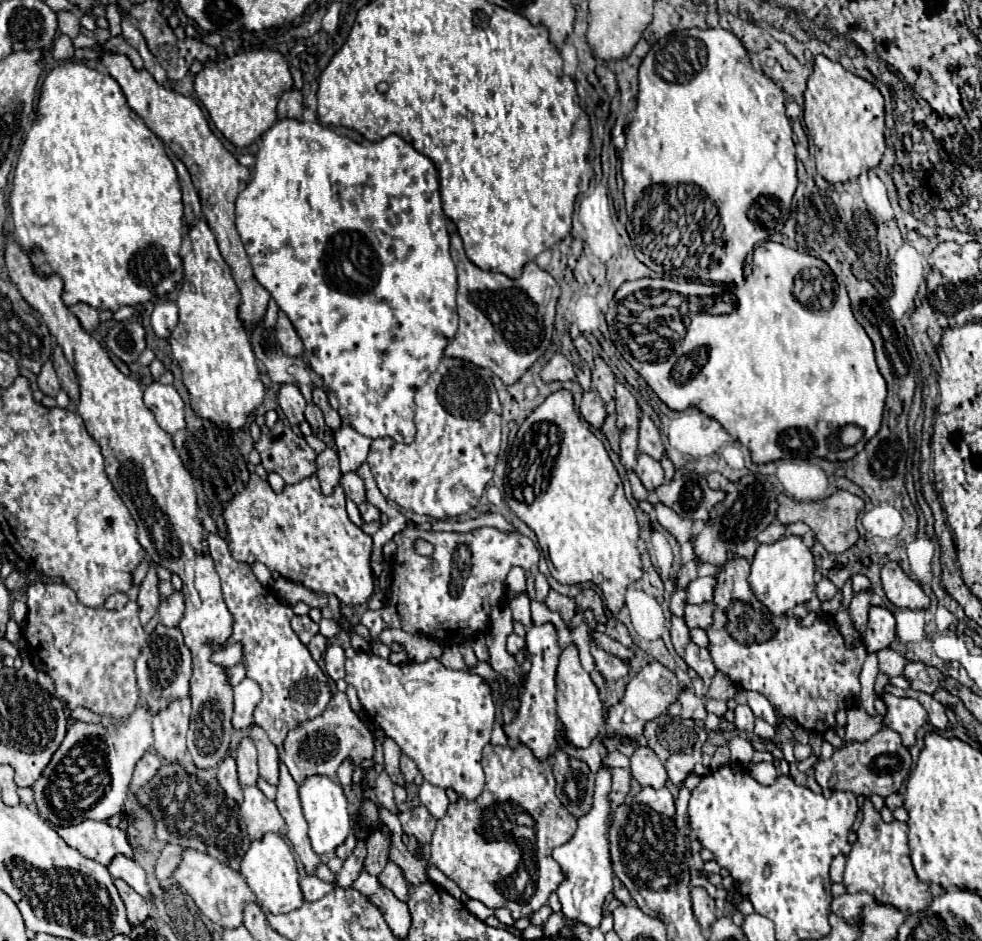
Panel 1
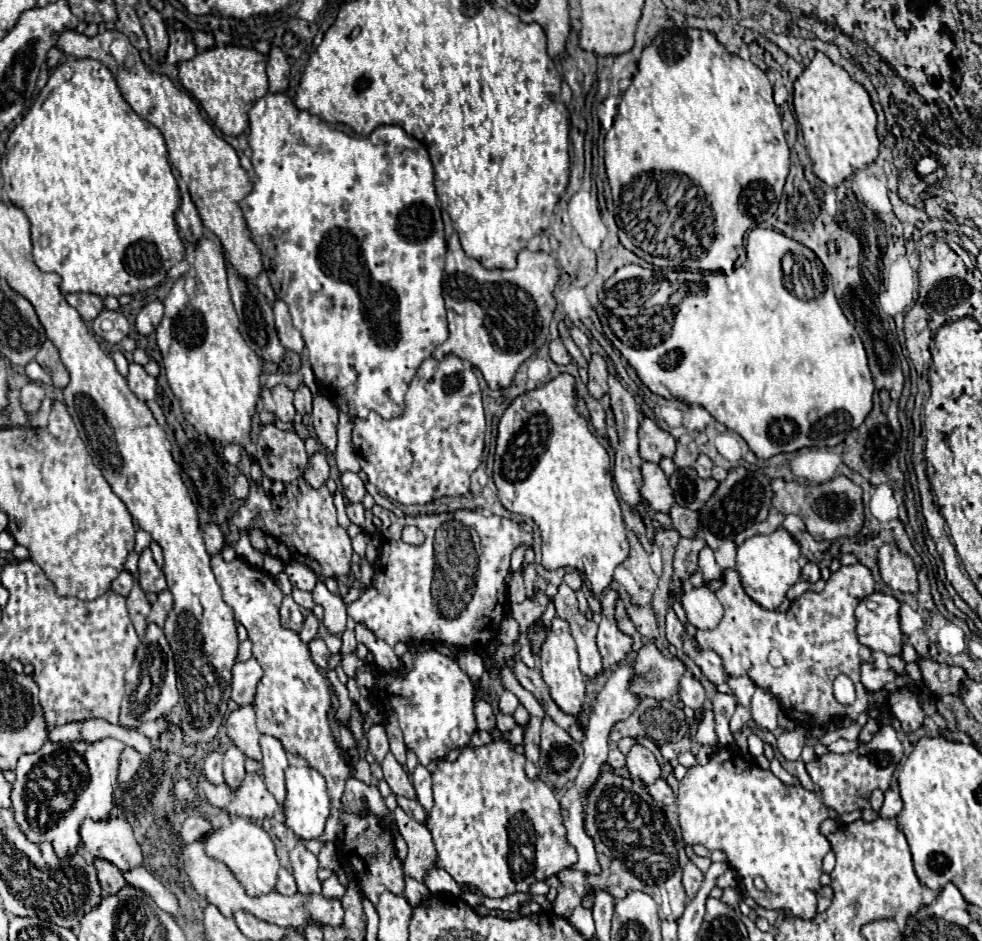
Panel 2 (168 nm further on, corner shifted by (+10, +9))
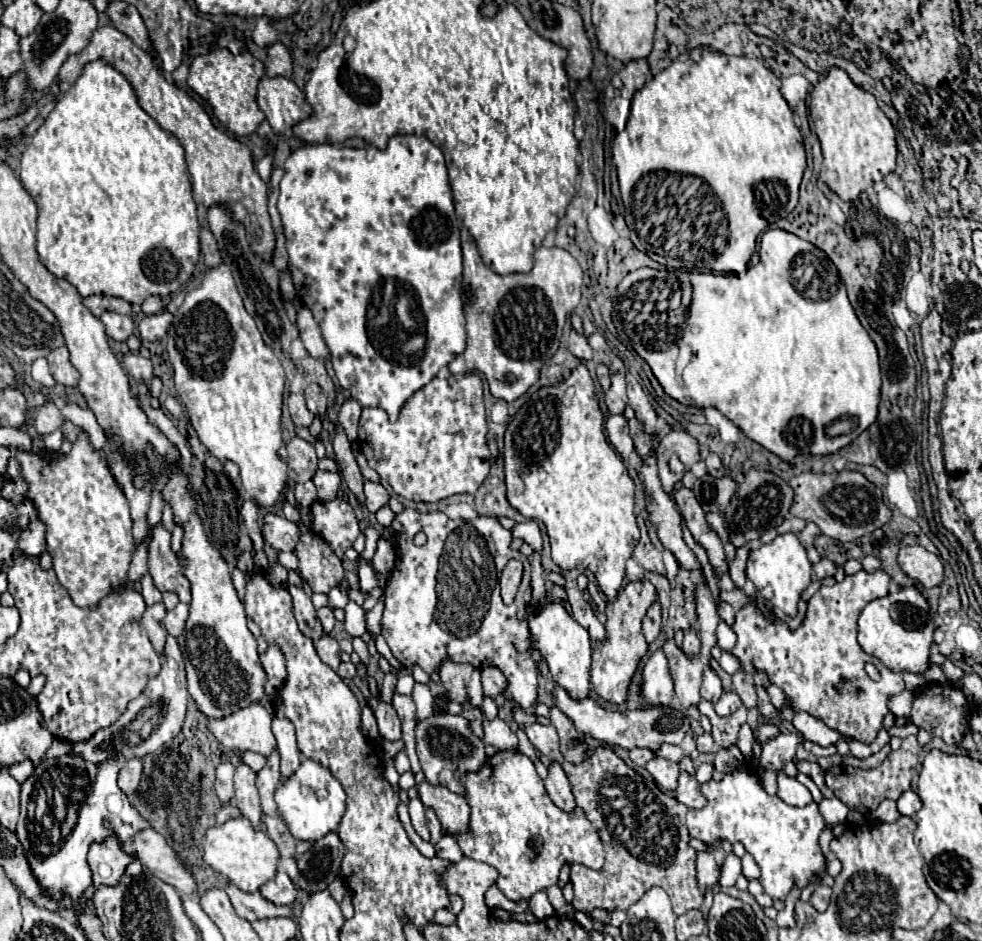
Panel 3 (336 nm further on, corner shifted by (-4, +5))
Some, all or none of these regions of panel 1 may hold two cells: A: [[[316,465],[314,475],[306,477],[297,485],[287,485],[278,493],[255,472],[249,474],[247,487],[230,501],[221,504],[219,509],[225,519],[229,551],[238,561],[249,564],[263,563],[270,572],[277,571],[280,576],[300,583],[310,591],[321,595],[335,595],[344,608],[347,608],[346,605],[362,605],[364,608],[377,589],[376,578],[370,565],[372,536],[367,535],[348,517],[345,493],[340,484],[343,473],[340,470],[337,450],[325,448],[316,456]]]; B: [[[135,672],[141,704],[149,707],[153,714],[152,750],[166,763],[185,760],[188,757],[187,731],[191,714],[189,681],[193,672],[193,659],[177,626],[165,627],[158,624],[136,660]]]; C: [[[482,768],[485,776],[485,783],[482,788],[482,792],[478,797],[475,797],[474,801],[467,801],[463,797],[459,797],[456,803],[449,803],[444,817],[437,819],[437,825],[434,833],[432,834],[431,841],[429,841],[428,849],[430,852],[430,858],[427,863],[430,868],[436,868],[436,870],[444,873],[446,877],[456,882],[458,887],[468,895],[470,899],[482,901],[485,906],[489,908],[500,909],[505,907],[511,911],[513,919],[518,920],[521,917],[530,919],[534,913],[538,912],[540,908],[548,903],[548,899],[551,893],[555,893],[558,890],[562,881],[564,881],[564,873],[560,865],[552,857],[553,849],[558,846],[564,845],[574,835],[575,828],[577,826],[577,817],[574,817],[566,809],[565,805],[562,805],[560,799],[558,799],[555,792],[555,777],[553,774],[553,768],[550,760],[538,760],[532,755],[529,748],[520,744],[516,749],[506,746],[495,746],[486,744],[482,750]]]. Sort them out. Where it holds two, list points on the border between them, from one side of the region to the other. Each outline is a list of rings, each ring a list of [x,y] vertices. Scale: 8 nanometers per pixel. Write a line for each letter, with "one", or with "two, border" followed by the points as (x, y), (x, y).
A: two, border (315, 473), (323, 494), (329, 494), (339, 483)
B: two, border (188, 696), (183, 699), (175, 699), (153, 716)
C: one

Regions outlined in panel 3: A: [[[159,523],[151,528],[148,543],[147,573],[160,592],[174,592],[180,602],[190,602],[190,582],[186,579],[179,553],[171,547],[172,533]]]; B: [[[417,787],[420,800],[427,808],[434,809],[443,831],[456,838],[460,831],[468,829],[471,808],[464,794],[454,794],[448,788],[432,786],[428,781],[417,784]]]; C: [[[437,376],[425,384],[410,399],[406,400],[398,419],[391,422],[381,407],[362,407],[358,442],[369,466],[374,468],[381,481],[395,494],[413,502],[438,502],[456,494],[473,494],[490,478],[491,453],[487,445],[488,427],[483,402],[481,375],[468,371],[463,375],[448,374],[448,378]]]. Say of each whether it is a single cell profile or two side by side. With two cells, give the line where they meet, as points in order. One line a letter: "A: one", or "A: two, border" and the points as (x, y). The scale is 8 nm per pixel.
A: one
B: one
C: one

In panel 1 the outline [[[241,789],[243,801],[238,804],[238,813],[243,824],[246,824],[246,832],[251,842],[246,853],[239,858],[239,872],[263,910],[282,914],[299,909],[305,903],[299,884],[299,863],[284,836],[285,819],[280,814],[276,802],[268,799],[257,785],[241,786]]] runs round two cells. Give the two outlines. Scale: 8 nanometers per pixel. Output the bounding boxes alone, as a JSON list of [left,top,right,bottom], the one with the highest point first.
[[238,785,285,840],[239,833,305,914]]

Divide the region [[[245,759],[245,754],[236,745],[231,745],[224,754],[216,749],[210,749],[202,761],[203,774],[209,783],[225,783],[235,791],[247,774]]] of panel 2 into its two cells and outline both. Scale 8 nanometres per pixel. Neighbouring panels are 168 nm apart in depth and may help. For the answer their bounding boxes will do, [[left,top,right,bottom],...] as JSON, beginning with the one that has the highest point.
[[223,745,246,791],[203,749,224,785]]

